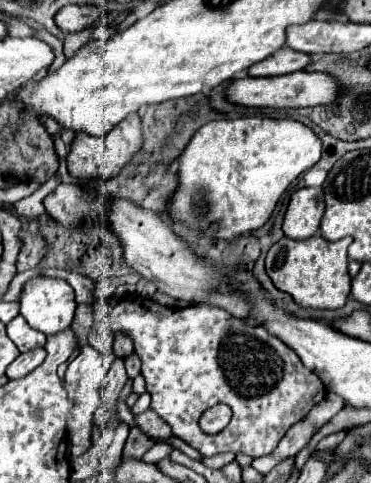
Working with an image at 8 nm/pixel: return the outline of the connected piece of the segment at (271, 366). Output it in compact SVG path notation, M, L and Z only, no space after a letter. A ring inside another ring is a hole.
M137 293L111 299L113 309L107 311L111 317L109 329L123 331L133 337L135 353L141 357L141 375L147 381L147 391L151 393L151 409L171 425L173 435L195 447L203 457L211 457L217 453L233 451L245 453L251 457L269 455L277 443L283 439L287 429L301 421L309 409L321 401L327 391L323 381L311 373L297 353L289 349L281 339L269 335L265 327L257 327L255 323L247 323L229 315L223 309L209 305L189 305L189 307L163 307L155 299L141 297ZM217 403L225 403L231 407L233 417L229 425L217 433L207 435L199 429L199 417L207 407Z

